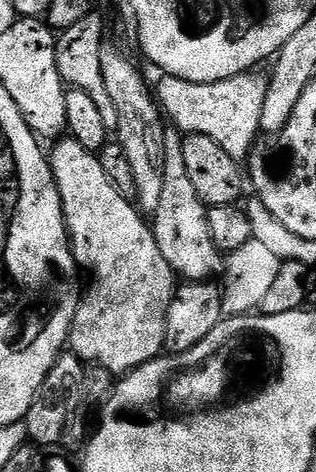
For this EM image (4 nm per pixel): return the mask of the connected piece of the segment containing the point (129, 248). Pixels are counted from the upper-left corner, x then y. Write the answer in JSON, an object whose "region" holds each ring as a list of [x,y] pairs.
{"region":[[[72,139],[59,140],[55,145],[58,146],[54,150],[49,150],[48,160],[54,182],[60,191],[72,251],[81,268],[83,265],[90,269],[94,276],[94,282],[77,302],[68,345],[86,365],[99,365],[113,375],[125,375],[155,360],[161,354],[158,352],[166,349],[166,303],[172,289],[172,270],[164,255],[160,255],[153,228],[135,209],[131,198],[110,182],[101,160]]]}

